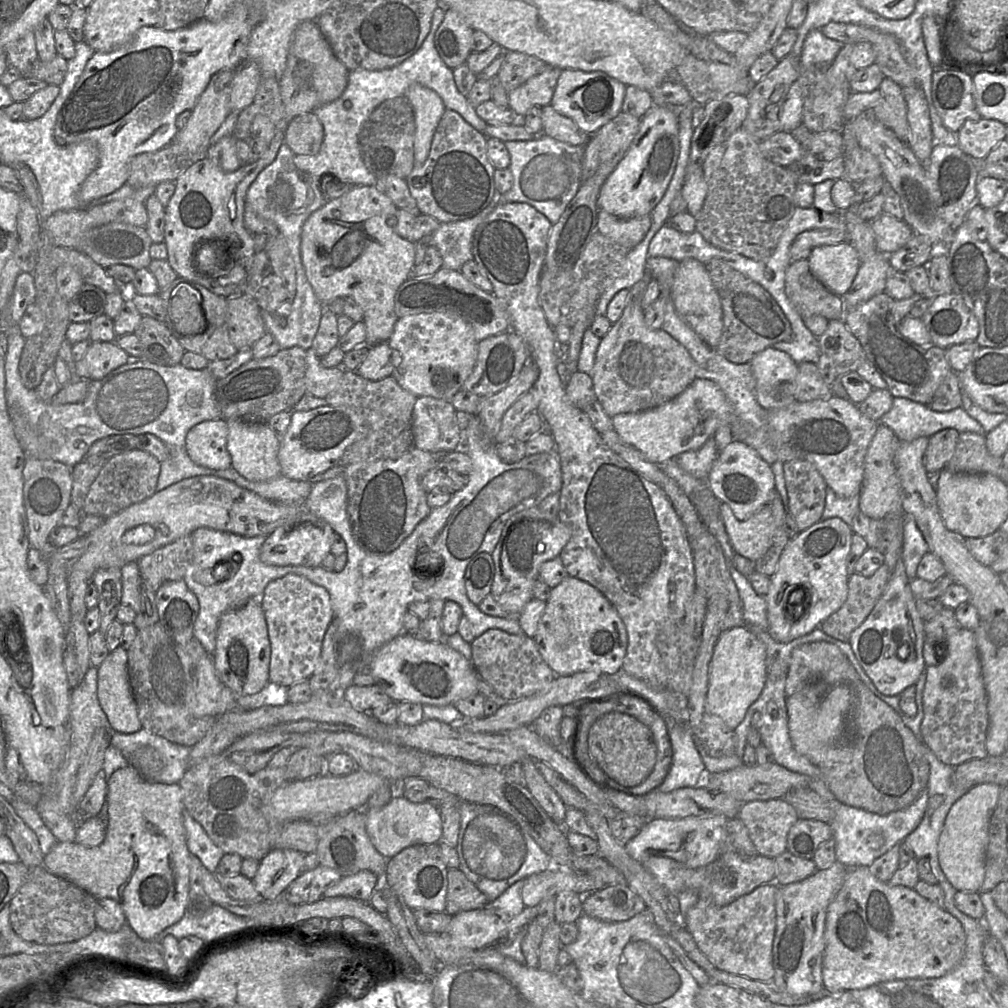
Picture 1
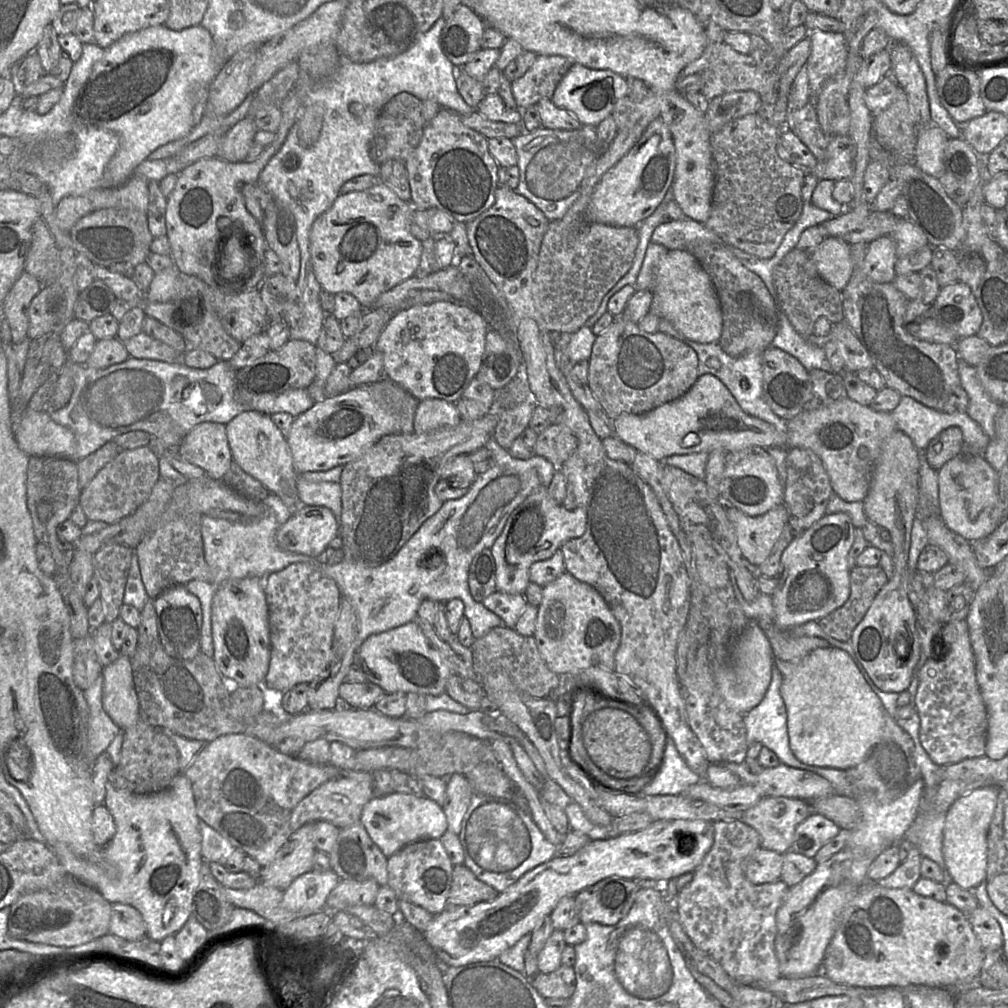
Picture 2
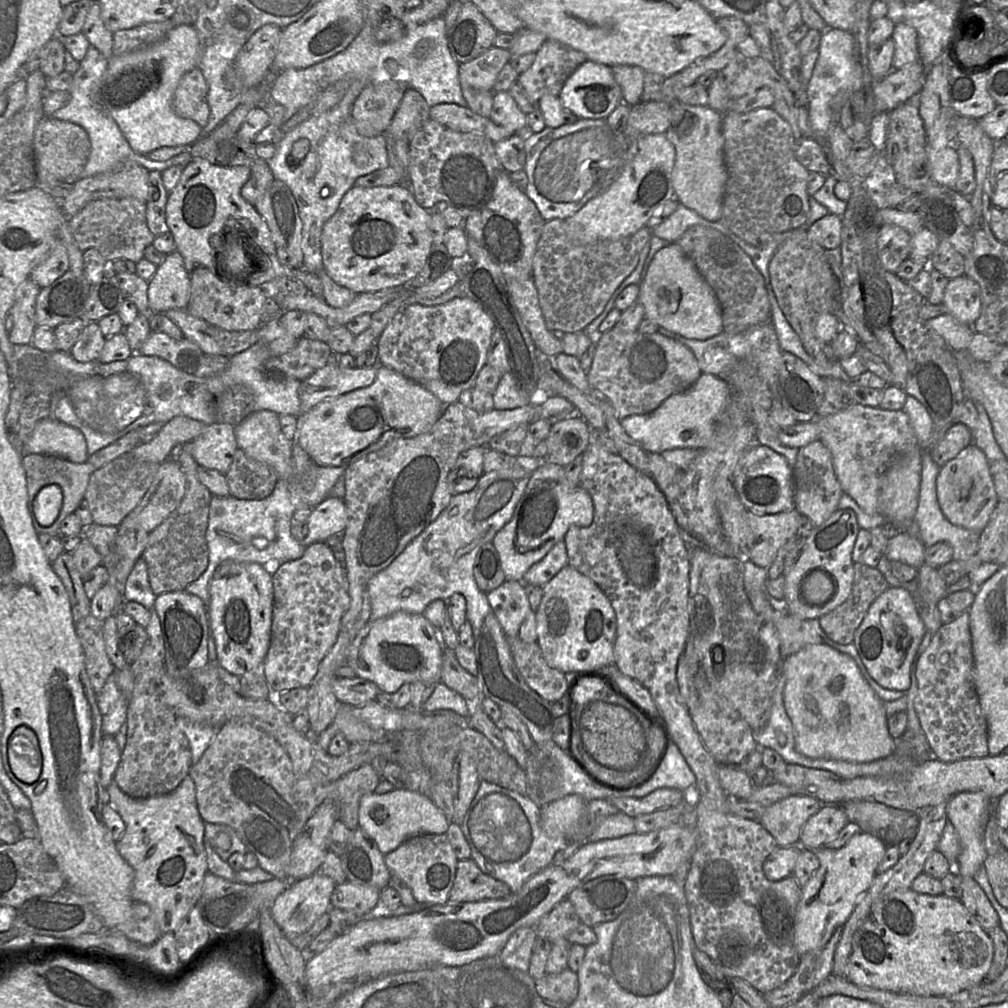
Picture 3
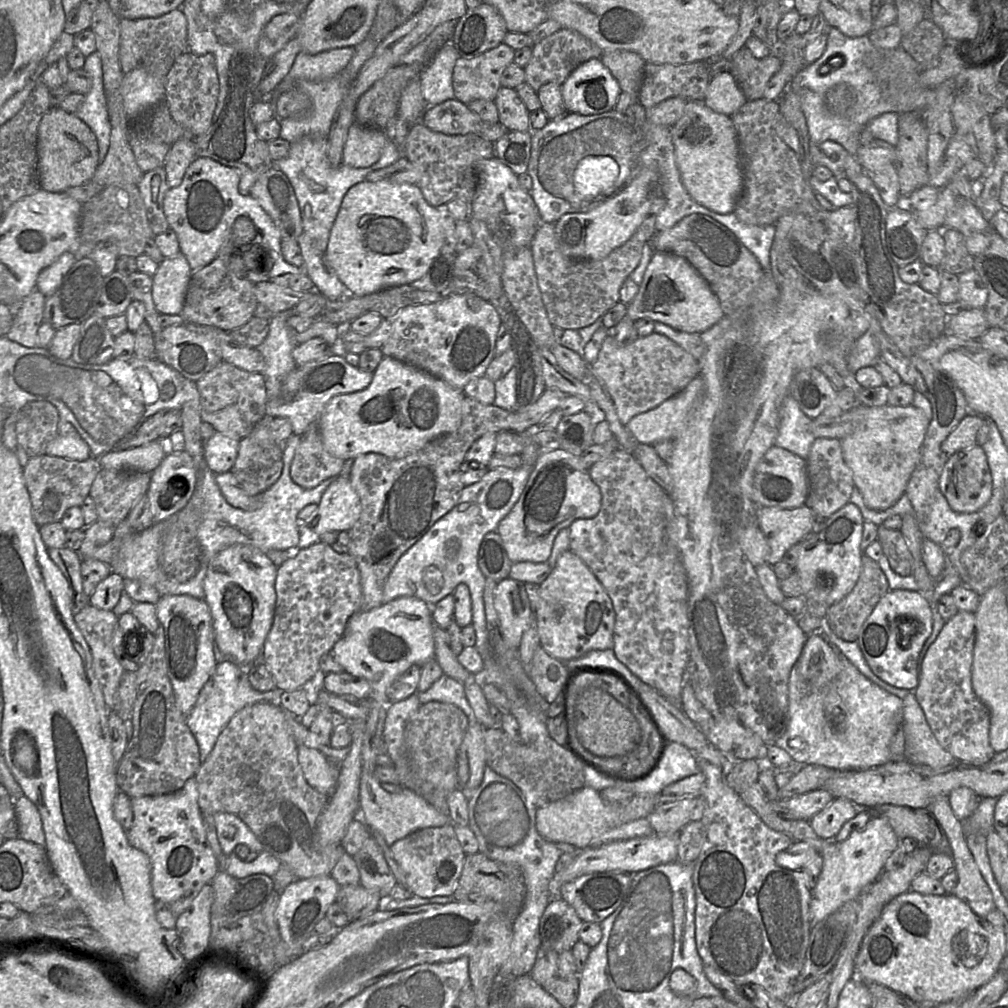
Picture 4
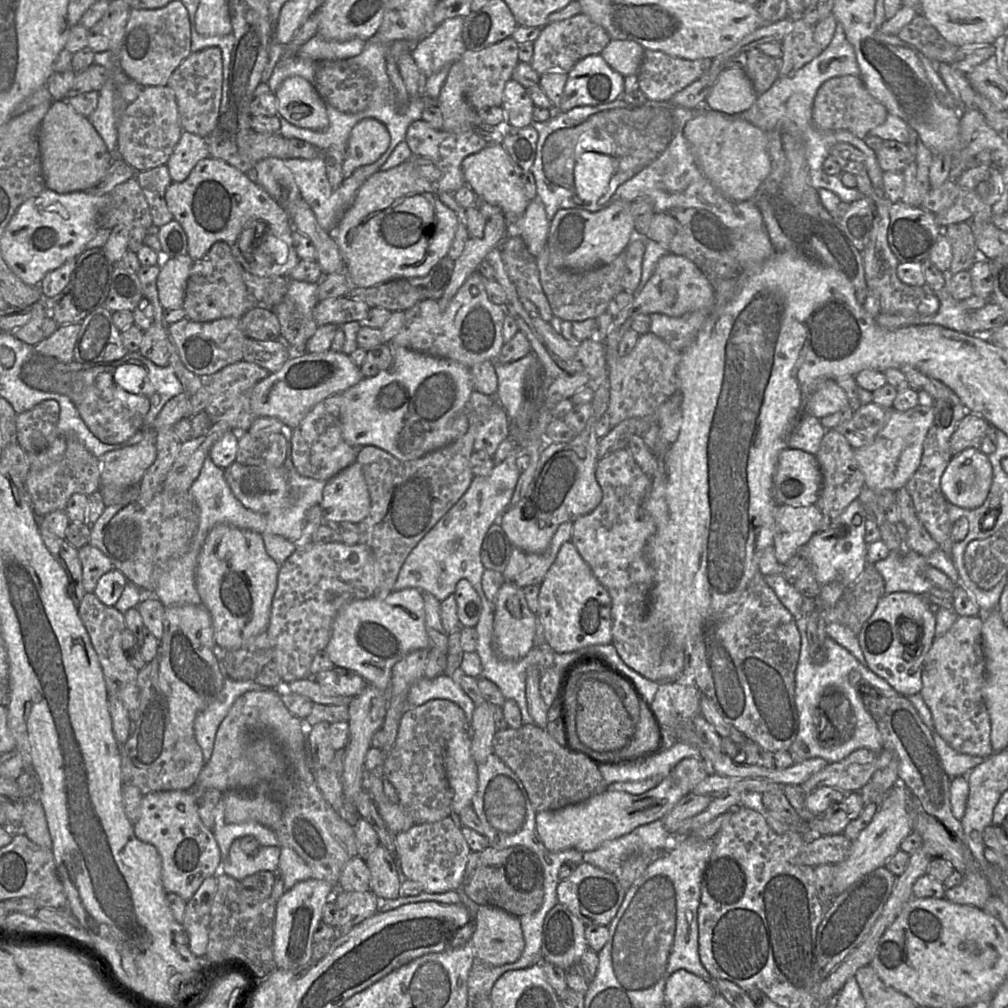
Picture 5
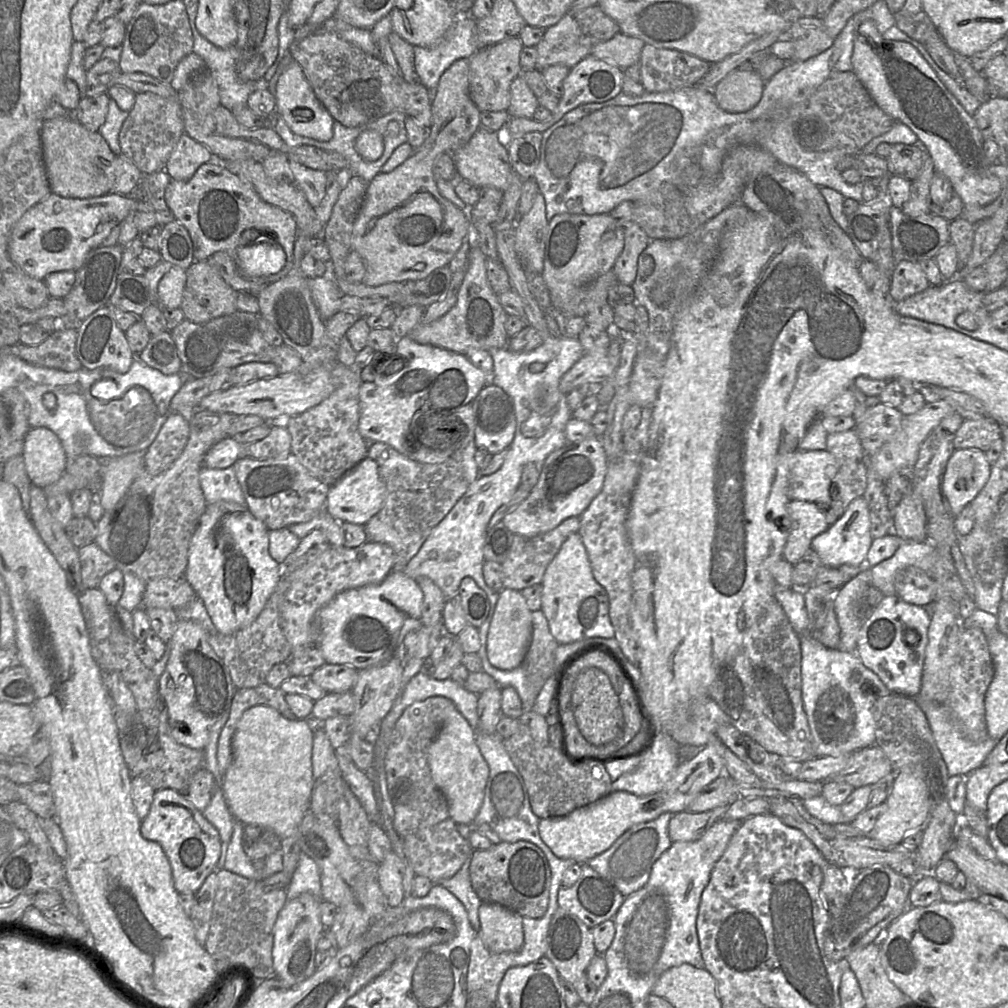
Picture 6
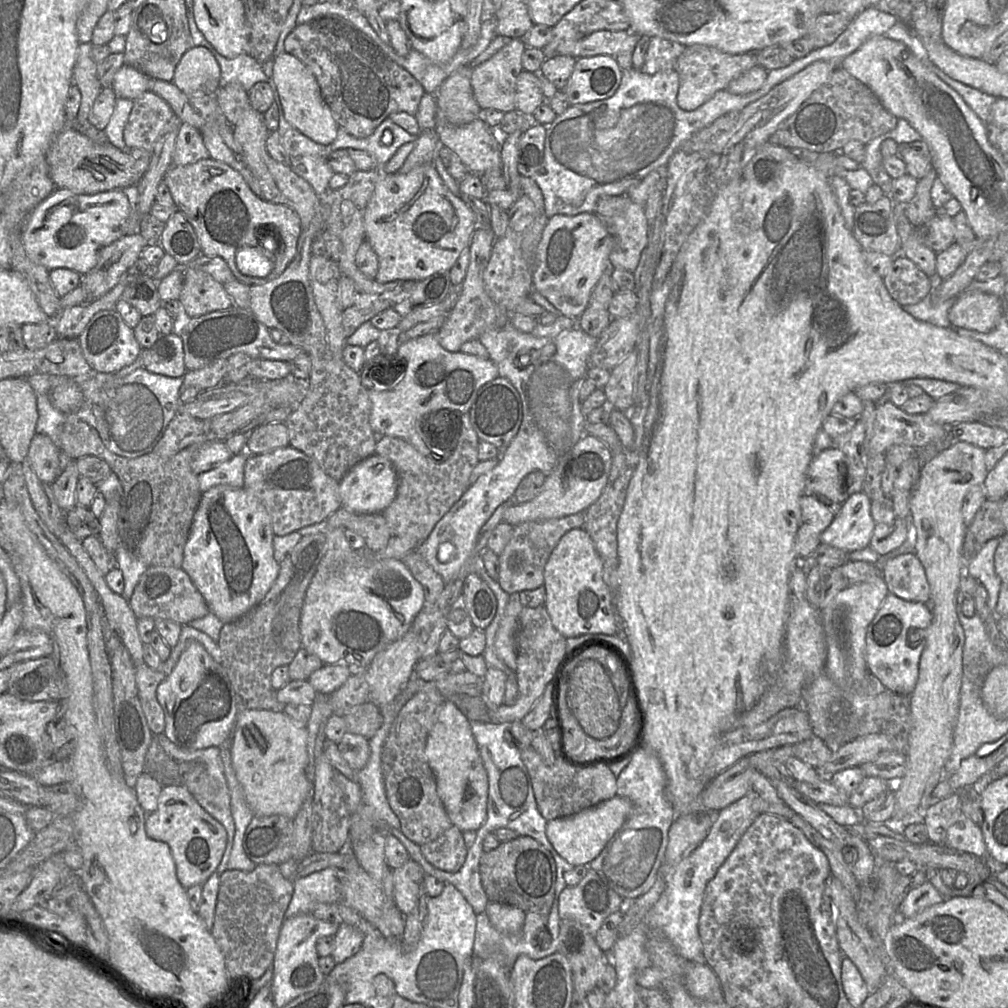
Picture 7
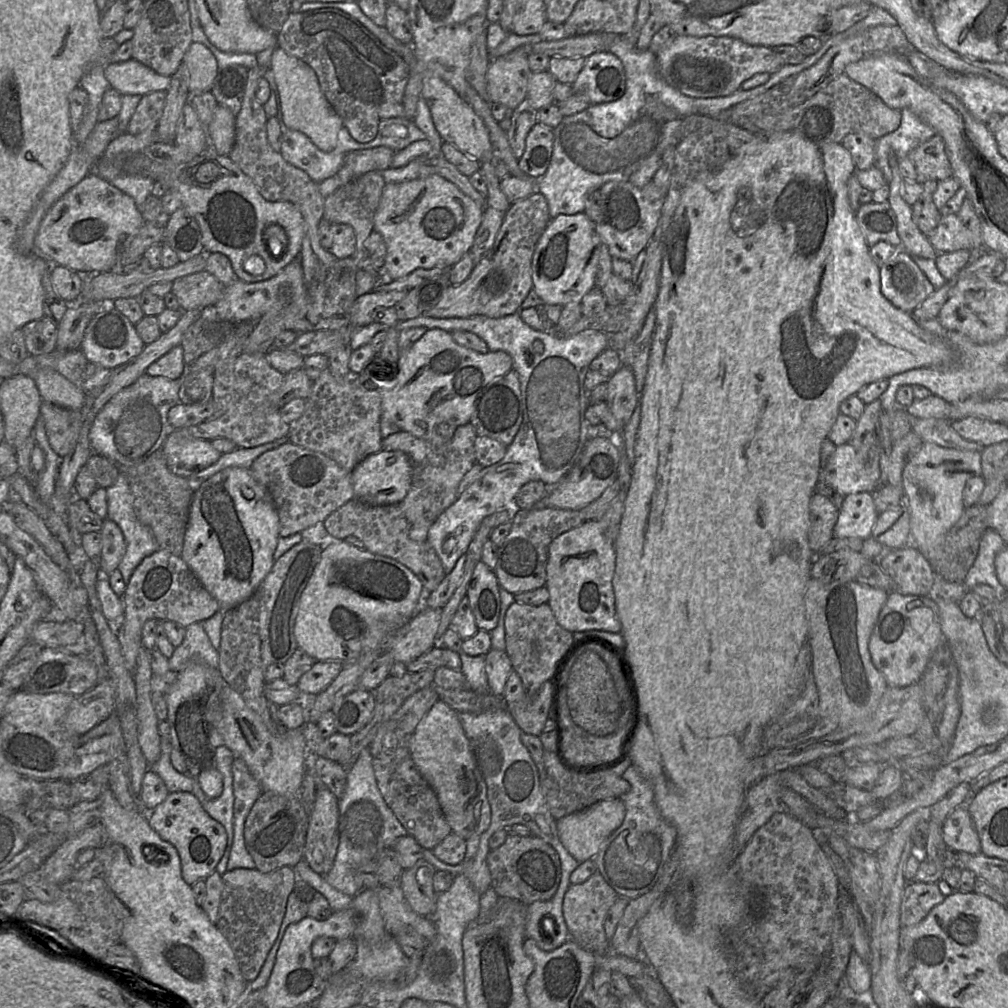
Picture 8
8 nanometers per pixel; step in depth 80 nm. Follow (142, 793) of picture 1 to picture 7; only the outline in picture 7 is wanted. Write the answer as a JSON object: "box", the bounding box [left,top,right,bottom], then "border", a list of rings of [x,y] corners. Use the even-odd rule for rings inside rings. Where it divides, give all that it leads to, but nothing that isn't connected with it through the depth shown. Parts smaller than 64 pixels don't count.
{"box":[145,784,227,889],"border":[[[183,784],[162,787],[157,808],[147,814],[145,830],[150,838],[165,842],[170,847],[176,865],[177,878],[186,889],[194,885],[202,885],[216,871],[227,843],[227,832],[224,826],[199,805]]]}

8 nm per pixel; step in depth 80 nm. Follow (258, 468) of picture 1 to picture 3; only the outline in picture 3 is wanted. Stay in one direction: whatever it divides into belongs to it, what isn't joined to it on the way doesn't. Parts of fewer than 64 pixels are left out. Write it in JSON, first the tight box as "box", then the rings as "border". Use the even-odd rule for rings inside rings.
{"box":[234,411,293,480],"border":[[[255,411],[234,427],[238,449],[250,458],[273,467],[278,480],[293,476],[292,444],[281,431],[278,414]]]}

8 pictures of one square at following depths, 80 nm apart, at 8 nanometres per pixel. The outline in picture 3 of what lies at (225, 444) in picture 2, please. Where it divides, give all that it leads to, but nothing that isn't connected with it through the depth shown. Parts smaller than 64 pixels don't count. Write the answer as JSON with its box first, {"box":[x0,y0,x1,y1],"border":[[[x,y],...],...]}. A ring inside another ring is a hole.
{"box":[190,423,238,474],"border":[[[212,423],[206,425],[202,433],[191,442],[190,452],[200,467],[226,474],[238,450],[234,427],[229,424]]]}

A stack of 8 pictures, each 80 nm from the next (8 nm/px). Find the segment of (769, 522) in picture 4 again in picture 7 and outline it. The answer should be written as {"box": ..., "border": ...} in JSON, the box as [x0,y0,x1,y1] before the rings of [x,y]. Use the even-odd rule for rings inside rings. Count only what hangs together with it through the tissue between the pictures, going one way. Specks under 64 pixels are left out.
{"box":[795,495,835,558],"border":[[[802,495],[800,507],[801,525],[795,537],[795,551],[798,558],[805,558],[821,544],[821,534],[835,515],[815,495]]]}

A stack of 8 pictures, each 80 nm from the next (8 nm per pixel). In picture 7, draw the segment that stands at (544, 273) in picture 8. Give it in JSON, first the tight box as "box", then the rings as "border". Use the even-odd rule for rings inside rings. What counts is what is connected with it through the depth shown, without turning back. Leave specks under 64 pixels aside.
{"box":[532,213,615,319],"border":[[[593,213],[551,217],[536,250],[532,274],[533,289],[561,315],[579,319],[589,305],[594,287],[611,266],[609,256],[615,246],[614,236]]]}

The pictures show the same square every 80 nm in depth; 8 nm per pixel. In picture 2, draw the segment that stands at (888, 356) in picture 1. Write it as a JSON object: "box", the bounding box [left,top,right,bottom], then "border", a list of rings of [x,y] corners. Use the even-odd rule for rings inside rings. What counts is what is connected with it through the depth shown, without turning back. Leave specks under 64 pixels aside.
{"box":[842,242,961,412],"border":[[[859,242],[850,245],[853,273],[842,290],[844,322],[867,349],[887,387],[942,412],[950,393],[961,386],[959,357],[954,346],[919,340],[907,330],[904,315],[910,299],[892,282],[876,283],[864,271],[869,244]]]}

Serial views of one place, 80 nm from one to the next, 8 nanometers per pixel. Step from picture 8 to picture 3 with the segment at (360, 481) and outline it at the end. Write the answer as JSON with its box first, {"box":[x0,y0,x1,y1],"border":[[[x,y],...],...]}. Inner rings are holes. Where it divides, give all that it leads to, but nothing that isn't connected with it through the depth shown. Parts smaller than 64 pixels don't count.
{"box":[291,496,347,548],"border":[[[327,496],[312,508],[302,522],[292,519],[291,534],[306,548],[317,542],[325,542],[332,534],[343,532],[347,513],[343,498]]]}

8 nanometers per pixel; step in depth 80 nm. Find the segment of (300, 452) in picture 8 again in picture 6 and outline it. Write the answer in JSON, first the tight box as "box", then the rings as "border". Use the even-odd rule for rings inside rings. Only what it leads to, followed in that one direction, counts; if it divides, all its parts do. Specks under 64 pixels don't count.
{"box":[232,454,330,530],"border":[[[293,454],[258,460],[241,456],[232,465],[248,511],[269,530],[288,528],[312,520],[325,511],[330,486],[313,477]]]}

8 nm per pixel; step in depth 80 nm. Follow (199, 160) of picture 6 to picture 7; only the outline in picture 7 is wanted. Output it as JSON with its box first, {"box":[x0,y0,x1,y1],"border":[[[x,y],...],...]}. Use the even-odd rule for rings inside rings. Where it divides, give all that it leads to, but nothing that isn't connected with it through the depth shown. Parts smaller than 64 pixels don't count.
{"box":[172,123,210,166],"border":[[[181,123],[173,152],[172,165],[184,166],[210,157],[201,132]]]}

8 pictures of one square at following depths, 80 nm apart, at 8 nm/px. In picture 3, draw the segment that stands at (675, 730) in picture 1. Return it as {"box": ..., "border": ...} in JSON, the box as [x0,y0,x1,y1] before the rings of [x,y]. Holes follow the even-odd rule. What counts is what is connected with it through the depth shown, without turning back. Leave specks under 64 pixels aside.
{"box":[619,740,696,797],"border":[[[668,740],[661,761],[652,776],[643,784],[619,791],[620,797],[644,797],[660,788],[676,788],[691,794],[696,777],[677,745]]]}

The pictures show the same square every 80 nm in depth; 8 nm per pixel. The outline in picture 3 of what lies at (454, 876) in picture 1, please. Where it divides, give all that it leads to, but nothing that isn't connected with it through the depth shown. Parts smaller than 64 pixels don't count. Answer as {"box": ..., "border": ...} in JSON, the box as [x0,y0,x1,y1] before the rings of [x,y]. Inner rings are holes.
{"box":[449,859,510,902],"border":[[[472,859],[459,861],[449,902],[477,902],[507,897],[510,887],[494,877],[484,873]]]}

